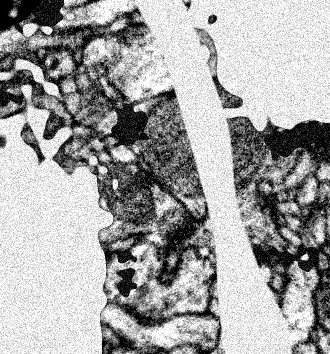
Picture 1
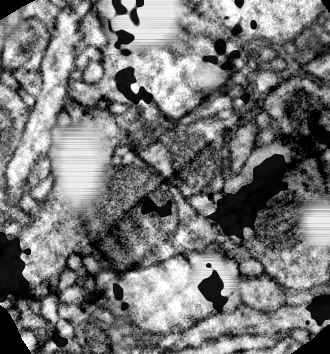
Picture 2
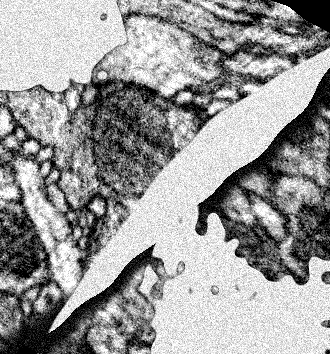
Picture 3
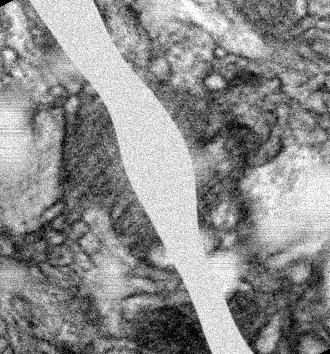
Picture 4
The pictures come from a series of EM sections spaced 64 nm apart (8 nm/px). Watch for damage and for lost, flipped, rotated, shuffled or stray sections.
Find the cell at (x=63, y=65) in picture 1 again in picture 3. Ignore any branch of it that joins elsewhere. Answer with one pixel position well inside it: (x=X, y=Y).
(x=247, y=63)

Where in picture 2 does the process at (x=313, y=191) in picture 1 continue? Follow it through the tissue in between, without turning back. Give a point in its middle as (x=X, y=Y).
(x=42, y=165)

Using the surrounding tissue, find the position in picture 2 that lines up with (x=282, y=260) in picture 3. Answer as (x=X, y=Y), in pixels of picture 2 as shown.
(x=266, y=102)

